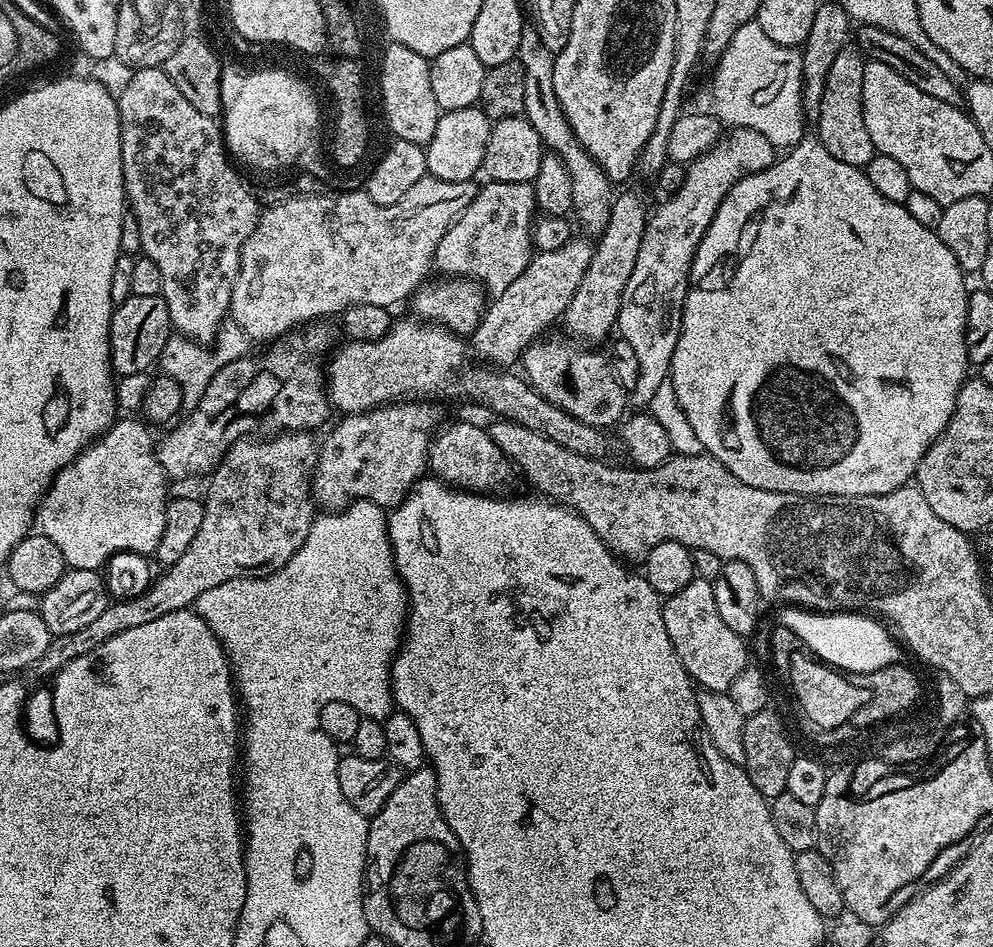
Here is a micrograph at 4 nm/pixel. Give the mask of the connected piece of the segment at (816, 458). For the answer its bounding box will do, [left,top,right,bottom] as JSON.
[670,142,970,496]

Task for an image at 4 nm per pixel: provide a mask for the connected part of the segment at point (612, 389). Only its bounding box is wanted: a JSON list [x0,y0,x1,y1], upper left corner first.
[522,336,626,430]

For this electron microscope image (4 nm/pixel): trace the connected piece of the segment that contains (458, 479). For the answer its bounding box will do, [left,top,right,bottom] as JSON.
[427,424,514,494]

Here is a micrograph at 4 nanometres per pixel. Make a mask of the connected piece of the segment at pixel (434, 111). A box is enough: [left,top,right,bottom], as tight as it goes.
[380,42,442,146]

